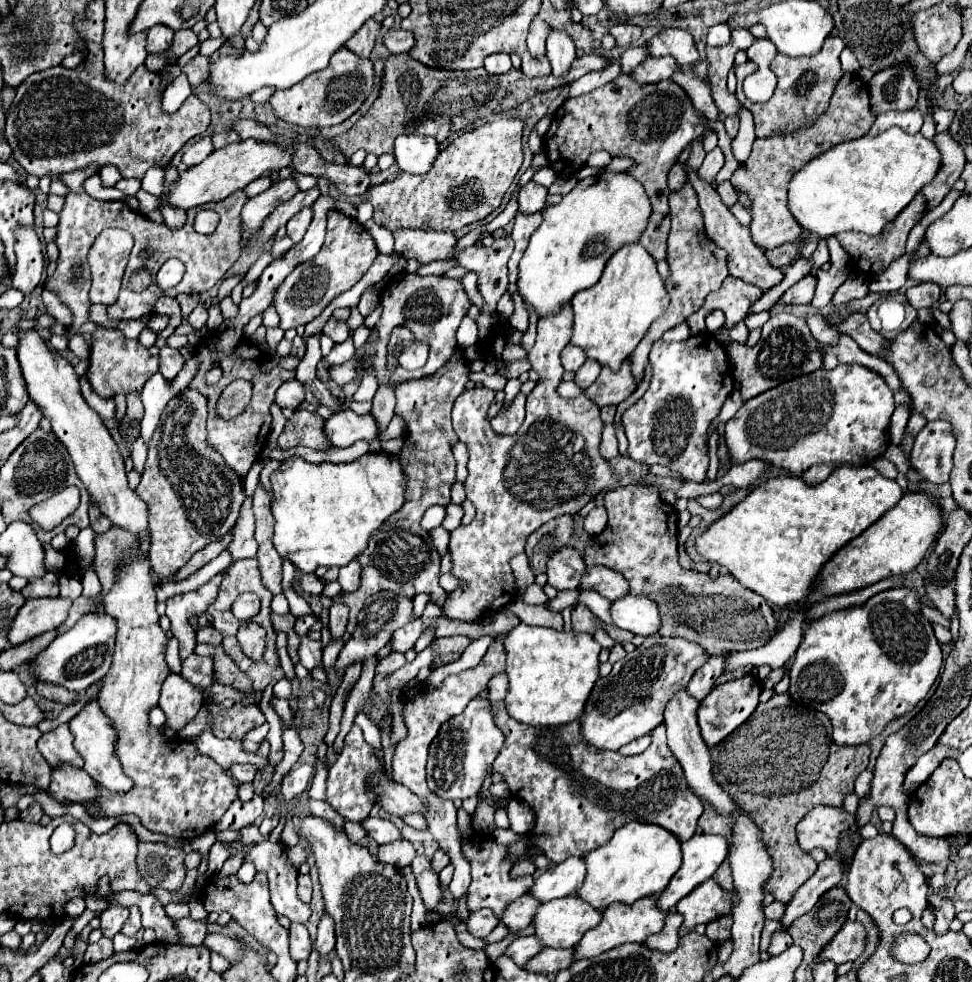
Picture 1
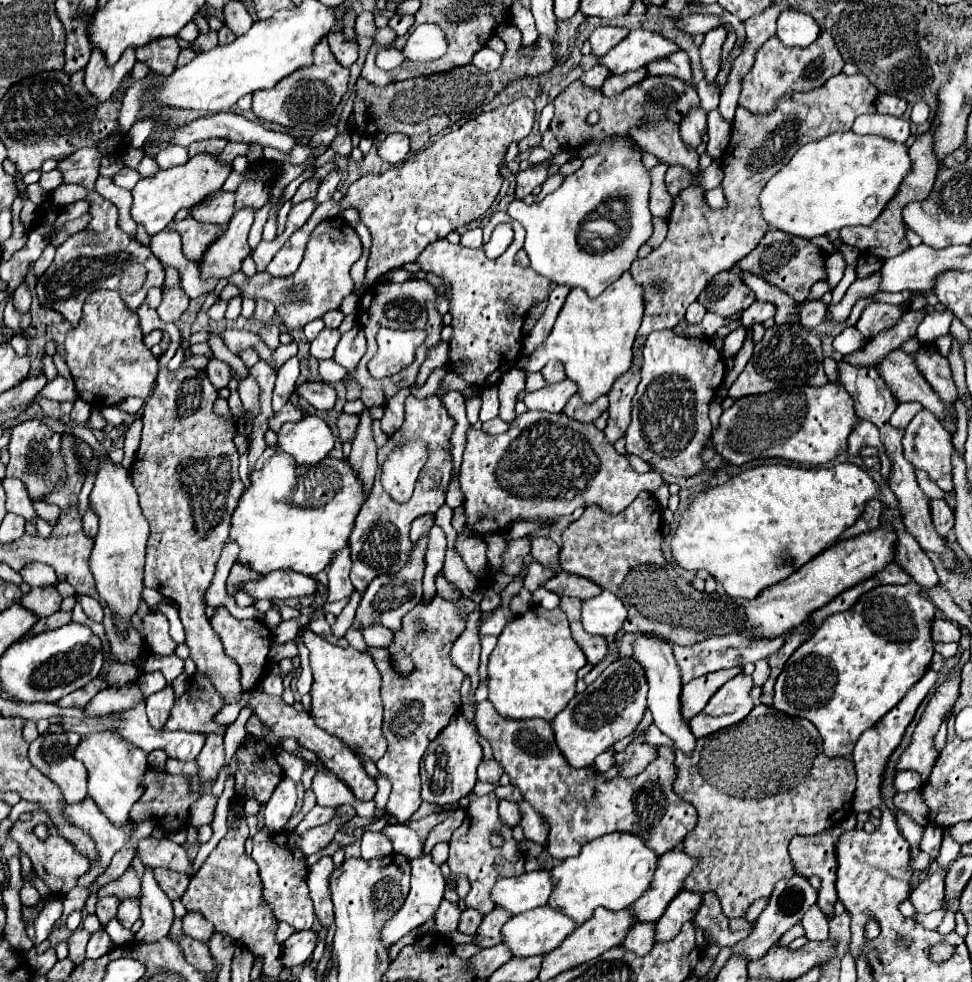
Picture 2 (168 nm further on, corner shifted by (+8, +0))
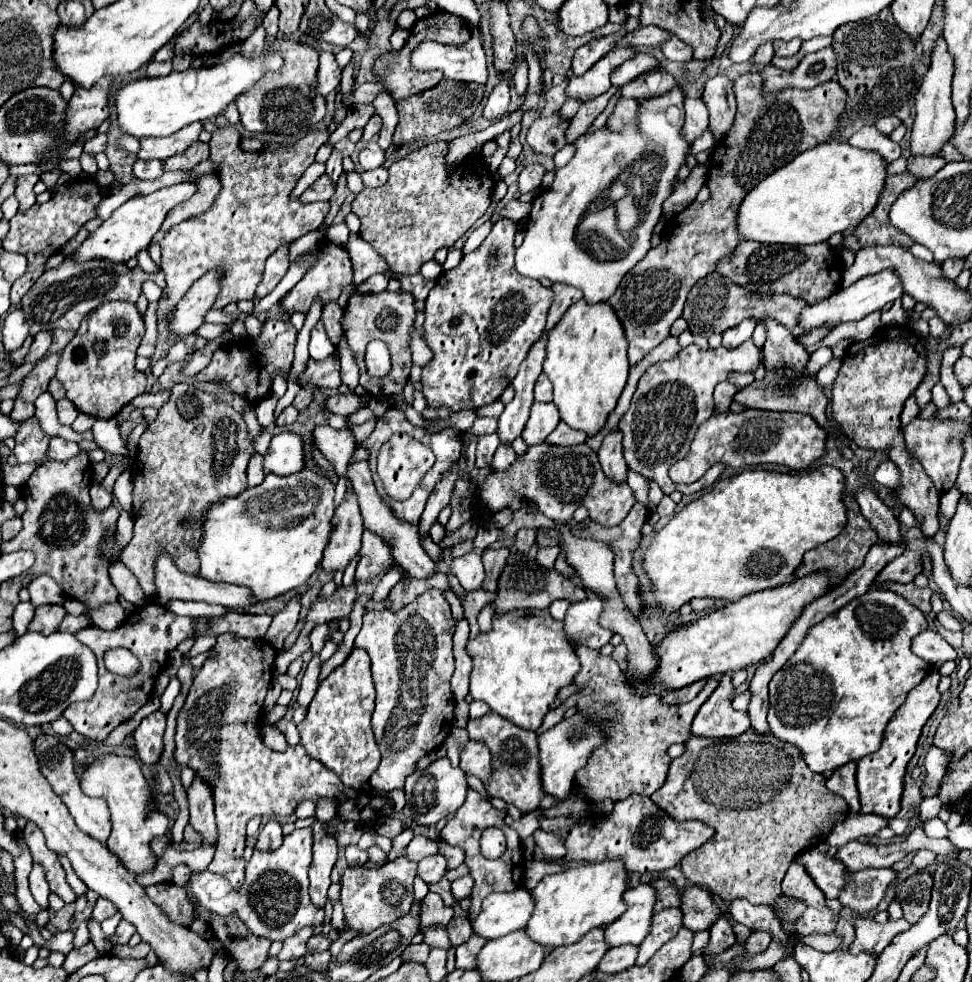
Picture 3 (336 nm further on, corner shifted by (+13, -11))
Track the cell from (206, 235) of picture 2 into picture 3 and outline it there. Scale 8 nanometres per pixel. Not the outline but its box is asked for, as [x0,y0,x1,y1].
[157,126,329,322]

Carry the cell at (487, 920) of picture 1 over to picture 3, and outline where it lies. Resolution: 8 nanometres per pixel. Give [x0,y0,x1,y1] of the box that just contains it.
[447,918,471,946]

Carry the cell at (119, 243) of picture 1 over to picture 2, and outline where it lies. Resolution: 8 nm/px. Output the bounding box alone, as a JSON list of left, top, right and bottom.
[64,289,158,407]

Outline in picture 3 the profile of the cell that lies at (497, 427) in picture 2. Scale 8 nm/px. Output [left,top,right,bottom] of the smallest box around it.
[477,434,499,468]

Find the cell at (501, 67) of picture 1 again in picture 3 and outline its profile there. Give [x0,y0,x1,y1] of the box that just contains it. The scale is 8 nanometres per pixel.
[411,28,487,82]

